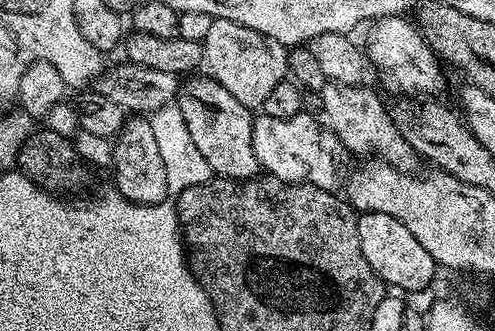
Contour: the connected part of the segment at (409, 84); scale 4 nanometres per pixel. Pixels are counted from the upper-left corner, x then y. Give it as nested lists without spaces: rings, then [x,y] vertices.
[[[398,16],[395,18],[378,18],[368,23],[369,31],[365,34],[363,41],[363,53],[367,59],[368,65],[377,69],[379,77],[385,81],[385,86],[389,90],[398,90],[401,94],[425,94],[421,96],[433,96],[437,89],[444,84],[445,78],[441,75],[443,69],[433,49],[425,42],[425,37],[417,29],[412,21],[408,22],[408,17]]]

